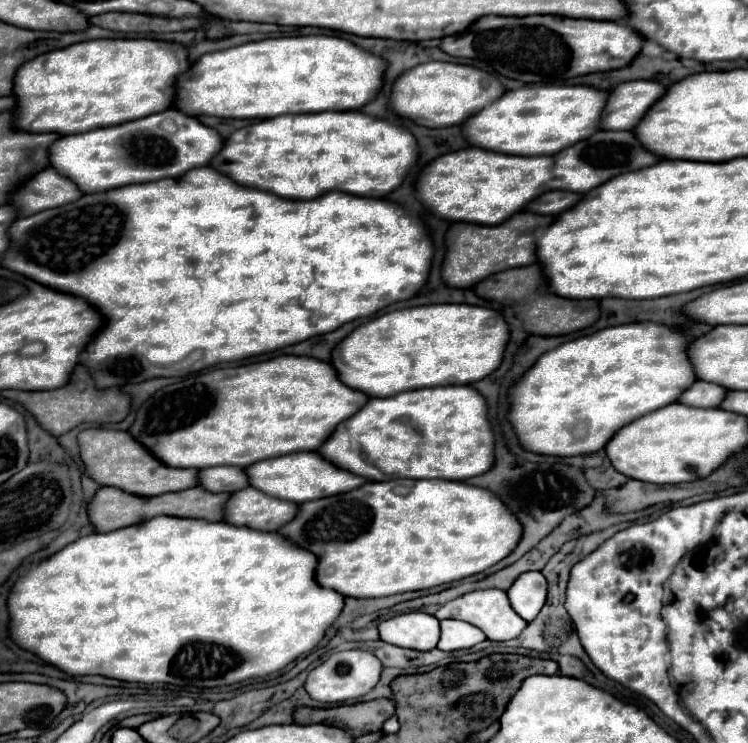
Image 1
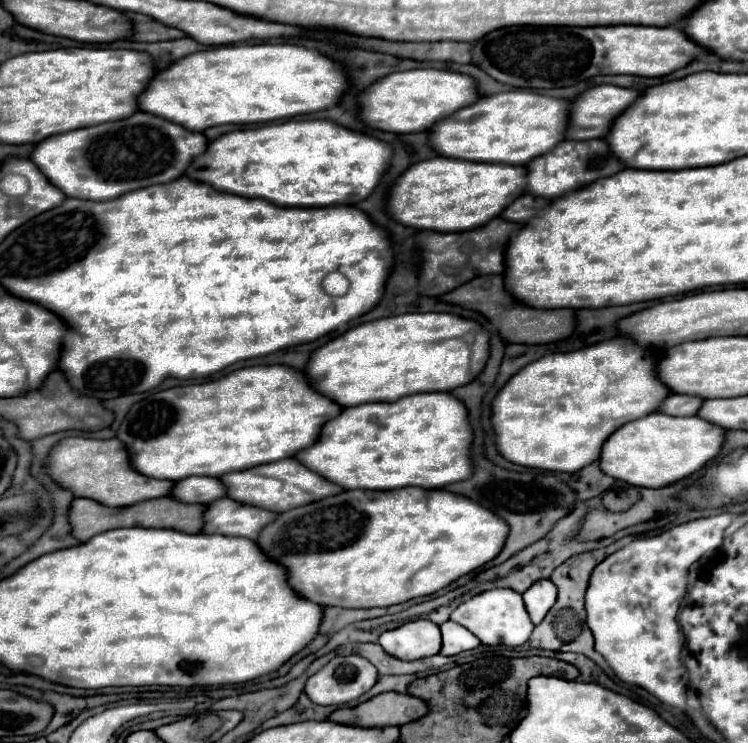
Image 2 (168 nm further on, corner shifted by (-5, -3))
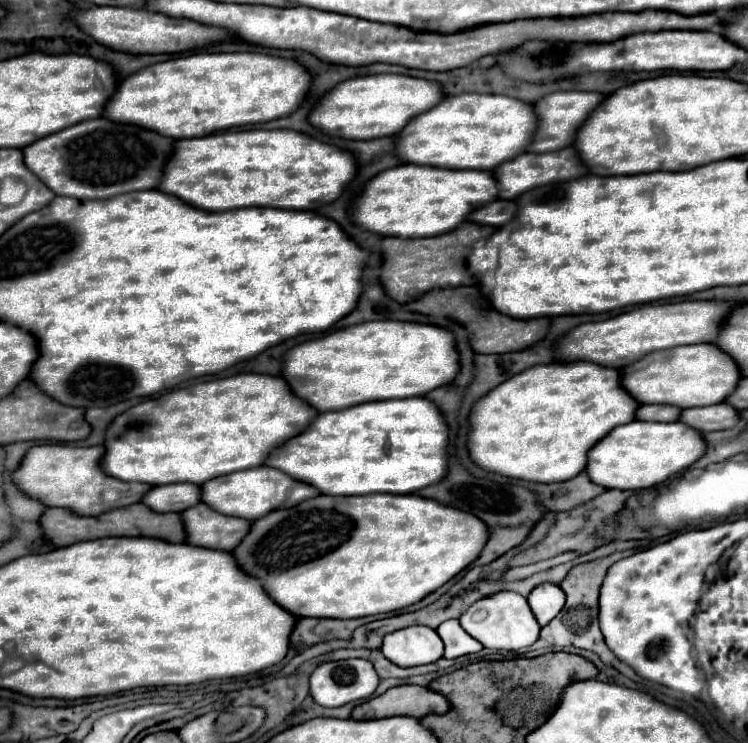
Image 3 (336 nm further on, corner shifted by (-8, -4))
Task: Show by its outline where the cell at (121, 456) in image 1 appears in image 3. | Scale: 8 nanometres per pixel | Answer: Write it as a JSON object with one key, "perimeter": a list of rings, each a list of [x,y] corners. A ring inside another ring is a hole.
{"perimeter":[[[67,444],[33,446],[25,452],[19,468],[13,472],[13,484],[29,498],[49,508],[67,508],[77,516],[97,516],[113,508],[123,508],[139,502],[151,488],[141,482],[123,482],[103,474],[101,470],[103,446],[79,448]]]}

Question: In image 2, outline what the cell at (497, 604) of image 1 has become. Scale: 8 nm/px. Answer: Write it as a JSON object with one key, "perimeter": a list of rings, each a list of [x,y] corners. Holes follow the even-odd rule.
{"perimeter":[[[490,589],[480,595],[474,595],[466,603],[462,603],[458,609],[454,609],[450,619],[464,625],[468,631],[472,631],[484,645],[516,647],[516,645],[526,643],[534,629],[528,613],[526,613],[522,595],[512,589]]]}

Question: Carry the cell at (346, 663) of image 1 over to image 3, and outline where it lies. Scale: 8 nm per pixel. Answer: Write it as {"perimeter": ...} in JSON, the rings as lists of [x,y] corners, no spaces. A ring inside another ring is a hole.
{"perimeter":[[[339,660],[315,668],[311,674],[311,696],[327,708],[345,706],[369,698],[379,684],[379,676],[369,660]]]}

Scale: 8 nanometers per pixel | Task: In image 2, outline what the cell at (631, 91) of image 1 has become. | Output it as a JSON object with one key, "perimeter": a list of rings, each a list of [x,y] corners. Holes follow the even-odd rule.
{"perimeter":[[[596,85],[586,89],[574,101],[568,139],[598,139],[606,137],[612,123],[626,111],[640,93],[616,85]]]}

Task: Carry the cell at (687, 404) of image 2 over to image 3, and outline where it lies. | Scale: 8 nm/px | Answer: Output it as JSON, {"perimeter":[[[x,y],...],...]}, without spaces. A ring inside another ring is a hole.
{"perimeter":[[[639,406],[635,412],[635,420],[643,422],[673,422],[677,420],[677,410],[675,406]]]}

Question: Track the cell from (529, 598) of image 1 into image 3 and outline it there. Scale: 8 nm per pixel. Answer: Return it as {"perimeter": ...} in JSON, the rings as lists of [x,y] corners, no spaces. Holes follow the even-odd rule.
{"perimeter":[[[541,584],[529,594],[529,606],[541,626],[549,624],[565,604],[565,592],[557,584]]]}

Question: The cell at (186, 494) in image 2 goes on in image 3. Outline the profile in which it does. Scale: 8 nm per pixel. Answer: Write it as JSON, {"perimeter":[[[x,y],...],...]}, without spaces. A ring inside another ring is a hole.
{"perimeter":[[[167,484],[167,486],[153,486],[143,498],[149,510],[165,514],[165,512],[183,512],[191,506],[199,504],[199,486],[195,484]]]}

